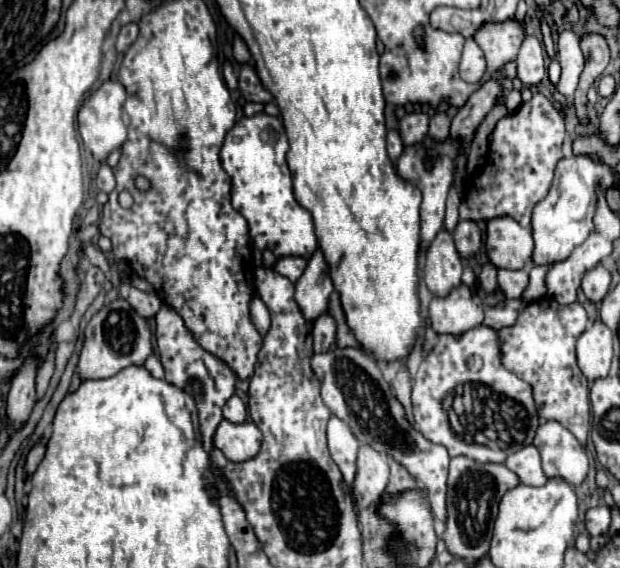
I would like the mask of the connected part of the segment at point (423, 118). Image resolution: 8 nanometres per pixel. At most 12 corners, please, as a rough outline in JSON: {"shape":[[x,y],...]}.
{"shape":[[407,113],[399,121],[403,143],[413,145],[429,131],[427,113]]}

